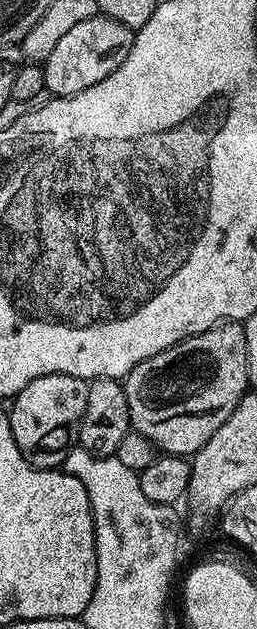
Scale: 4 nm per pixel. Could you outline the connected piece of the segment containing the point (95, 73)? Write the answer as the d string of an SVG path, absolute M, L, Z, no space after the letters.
M96 16L77 23L57 41L57 46L42 63L43 82L52 95L68 98L93 88L105 80L129 56L129 48L135 39L135 30L106 16Z

